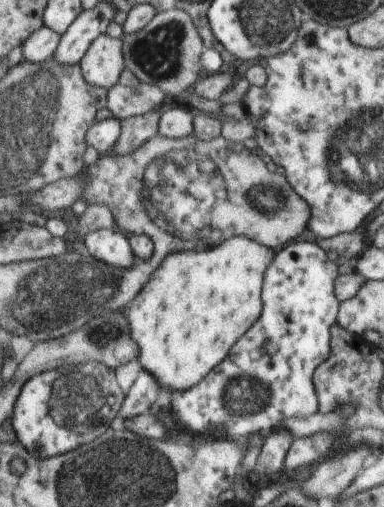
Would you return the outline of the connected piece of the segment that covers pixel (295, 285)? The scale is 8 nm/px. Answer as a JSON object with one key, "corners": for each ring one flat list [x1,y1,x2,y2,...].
{"corners":[[297,241,279,251,266,271,262,293,264,311,261,318,237,339,228,357,214,367,216,371,210,371,196,387,186,391,172,390,172,420,194,433,204,433,208,427,222,429,222,423,226,421,224,435,232,435,232,440,240,441,248,440,249,435,258,432,267,435,286,418,306,419,318,413,320,403,314,375,330,355,330,327,336,323,338,313,339,299,335,291,338,266,326,257,324,249,316,242]]}

